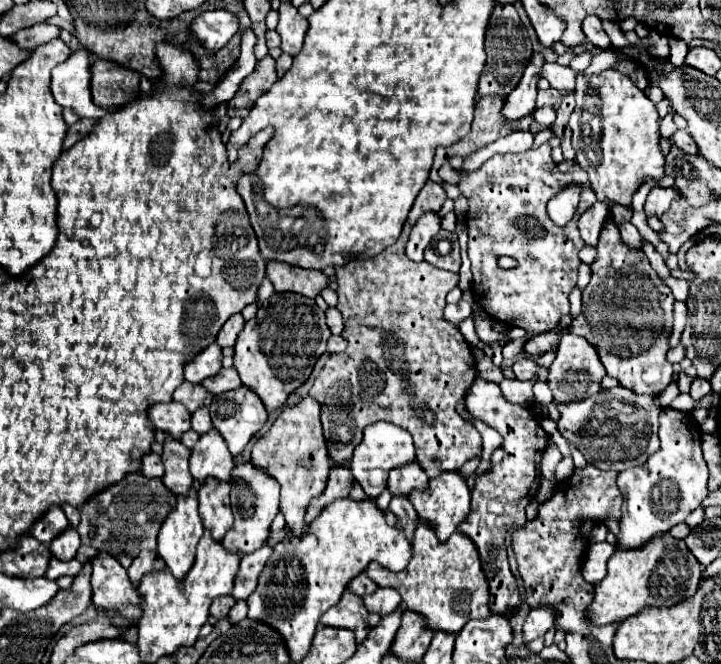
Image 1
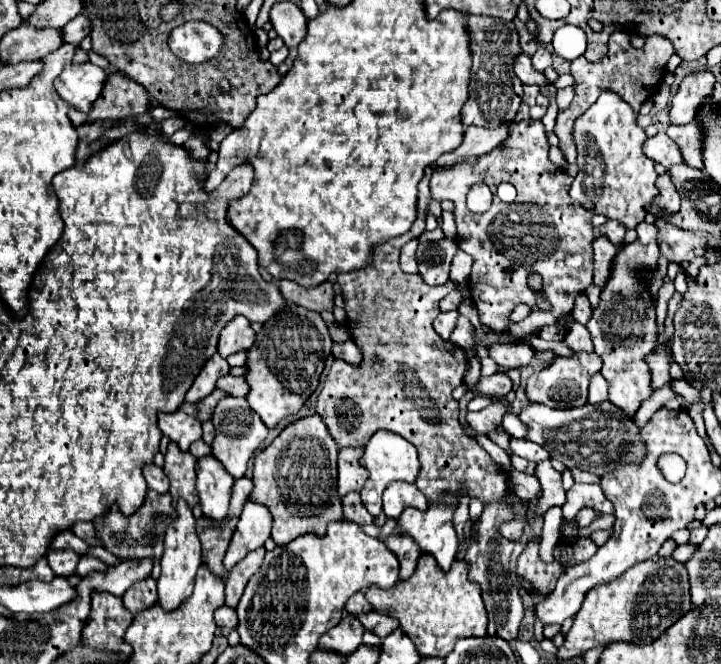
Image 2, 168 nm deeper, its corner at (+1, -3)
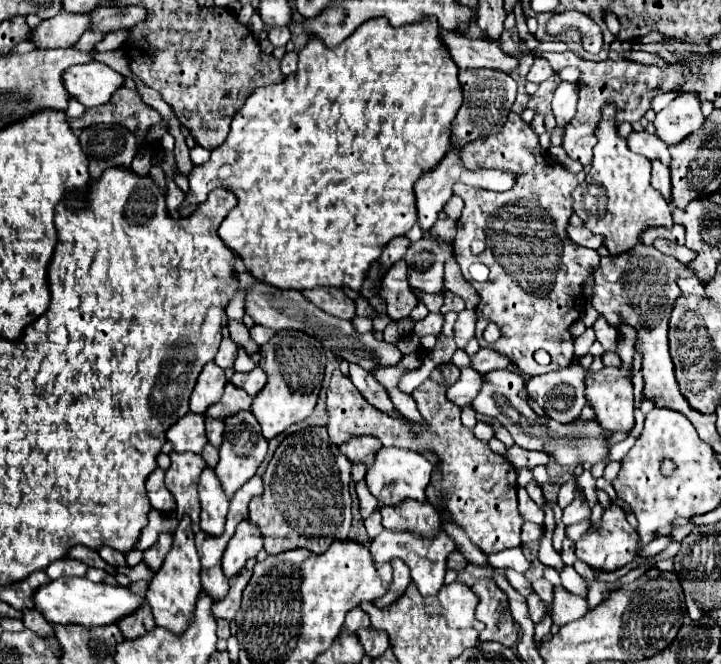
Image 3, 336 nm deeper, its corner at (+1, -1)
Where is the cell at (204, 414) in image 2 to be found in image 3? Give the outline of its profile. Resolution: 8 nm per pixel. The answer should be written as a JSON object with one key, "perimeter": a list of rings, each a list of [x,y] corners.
{"perimeter":[[[228,383],[222,399],[206,411],[206,417],[226,419],[228,415],[236,415],[236,411],[248,411],[252,405],[252,397],[246,391],[240,391],[236,385]]]}

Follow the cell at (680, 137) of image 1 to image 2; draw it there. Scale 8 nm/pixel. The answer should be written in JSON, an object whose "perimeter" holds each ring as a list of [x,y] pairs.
{"perimeter":[[[666,133],[650,137],[644,143],[644,153],[648,153],[648,157],[652,157],[656,163],[662,163],[666,169],[674,163],[682,163],[680,147],[670,137],[666,137]]]}

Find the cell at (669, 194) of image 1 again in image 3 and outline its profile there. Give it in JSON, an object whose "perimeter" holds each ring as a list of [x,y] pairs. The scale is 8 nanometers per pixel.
{"perimeter":[[[652,161],[652,187],[670,199],[670,169],[656,161]]]}

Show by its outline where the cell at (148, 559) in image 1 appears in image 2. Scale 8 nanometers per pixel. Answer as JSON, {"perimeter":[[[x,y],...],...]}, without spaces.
{"perimeter":[[[146,577],[144,581],[136,581],[136,585],[132,585],[132,589],[128,589],[124,593],[124,605],[130,613],[138,613],[150,605],[156,603],[158,593],[156,593],[156,579]]]}

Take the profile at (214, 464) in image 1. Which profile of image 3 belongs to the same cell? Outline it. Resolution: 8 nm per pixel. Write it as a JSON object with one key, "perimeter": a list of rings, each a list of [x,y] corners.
{"perimeter":[[[208,467],[200,475],[198,495],[202,503],[200,513],[200,529],[212,537],[224,533],[226,513],[228,513],[228,497],[224,495],[216,473]]]}

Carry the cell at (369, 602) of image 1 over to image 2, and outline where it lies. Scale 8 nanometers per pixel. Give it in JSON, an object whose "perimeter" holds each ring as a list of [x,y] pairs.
{"perimeter":[[[360,613],[358,621],[368,629],[368,631],[374,631],[378,637],[386,637],[388,633],[392,633],[398,625],[396,625],[396,619],[394,617],[388,617],[384,613]]]}

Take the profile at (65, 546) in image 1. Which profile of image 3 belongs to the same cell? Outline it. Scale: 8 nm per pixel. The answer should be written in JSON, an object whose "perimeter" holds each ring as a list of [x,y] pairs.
{"perimeter":[[[60,559],[50,563],[50,567],[46,569],[50,579],[58,579],[58,577],[84,577],[88,571],[88,567],[80,561],[74,559]]]}

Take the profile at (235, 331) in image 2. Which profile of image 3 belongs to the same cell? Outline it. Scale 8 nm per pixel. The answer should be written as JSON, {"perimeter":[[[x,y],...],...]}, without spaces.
{"perimeter":[[[226,337],[226,339],[222,339],[220,351],[218,351],[218,355],[216,355],[214,361],[216,361],[216,365],[222,367],[222,369],[230,369],[230,367],[234,367],[236,355],[238,355],[236,343],[234,343],[230,337]]]}

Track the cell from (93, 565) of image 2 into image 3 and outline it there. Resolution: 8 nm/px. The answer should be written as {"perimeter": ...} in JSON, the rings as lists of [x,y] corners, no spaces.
{"perimeter":[[[138,563],[136,567],[120,567],[116,573],[126,575],[130,581],[150,581],[154,577],[154,571],[150,571],[146,563]]]}

